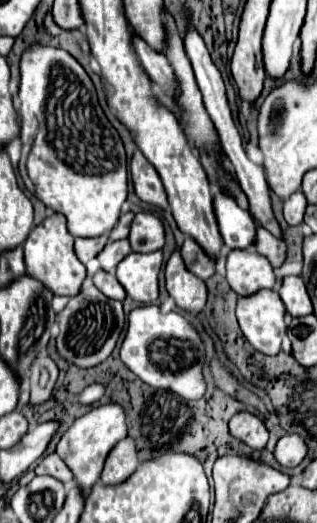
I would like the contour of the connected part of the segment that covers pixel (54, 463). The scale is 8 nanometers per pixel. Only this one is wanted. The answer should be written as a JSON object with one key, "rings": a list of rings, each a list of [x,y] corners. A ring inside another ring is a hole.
{"rings":[[[50,454],[46,456],[38,466],[36,466],[36,474],[38,476],[52,476],[64,484],[72,484],[72,472],[64,466],[64,462],[60,460],[58,454]]]}

